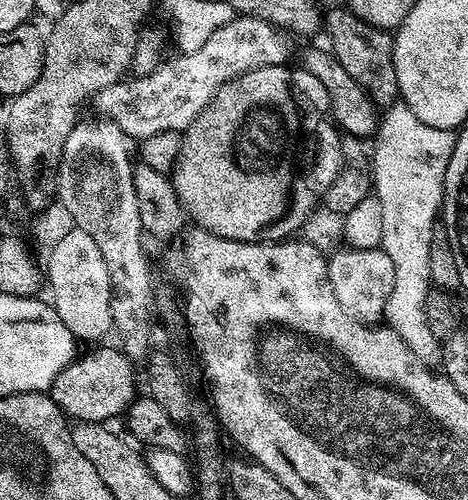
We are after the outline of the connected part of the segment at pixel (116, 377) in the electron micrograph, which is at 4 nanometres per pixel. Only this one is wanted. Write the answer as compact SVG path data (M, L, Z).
M121 349L94 350L91 354L75 357L74 361L62 369L60 376L49 388L49 395L61 408L67 419L78 422L109 423L109 418L125 415L134 405L135 363L122 353Z

